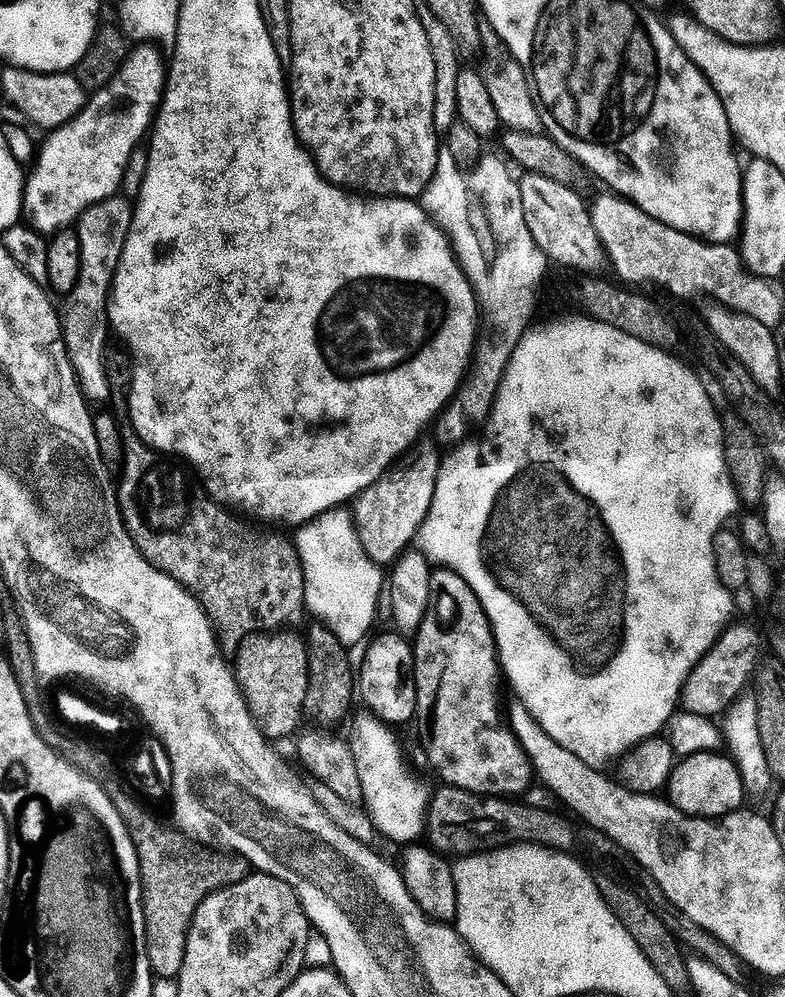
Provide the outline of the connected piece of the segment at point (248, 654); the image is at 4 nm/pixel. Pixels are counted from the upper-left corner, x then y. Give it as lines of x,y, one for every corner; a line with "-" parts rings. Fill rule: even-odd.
277,630
274,632
254,632
251,636
244,637
239,645
240,652
244,656
240,656
234,660
234,669
239,677
240,687
244,693
252,692
252,680
256,680
256,684
260,684
260,688
264,688
264,704
256,704
251,709
253,715
258,721
259,727
262,729
265,737
270,738
274,732
284,732
288,738
295,737
302,722
300,719
306,716
306,694
309,680
309,646
303,639
300,640
288,630

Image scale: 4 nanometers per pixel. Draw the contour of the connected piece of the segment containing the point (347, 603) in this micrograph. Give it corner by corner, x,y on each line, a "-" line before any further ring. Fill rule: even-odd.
344,508
332,509
320,515
308,525
301,527
296,534
297,548
304,557
305,576
307,578
306,610
315,619
325,620
347,646
360,643
370,632
378,612
380,598
384,590
384,576
381,565
376,564
367,554
358,536
355,517

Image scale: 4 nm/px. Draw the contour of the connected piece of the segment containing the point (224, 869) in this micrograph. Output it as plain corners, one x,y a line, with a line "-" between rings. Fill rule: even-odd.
129,803
126,808
126,815
133,840
137,846
137,853
140,855
140,880
144,883
144,908
148,922
150,966
159,979
175,981
180,975
182,962
186,958
188,931
198,906
202,906
202,902
210,894
242,882
248,877
250,875
250,861
245,855
229,854
227,851
208,848
181,832
171,823
163,824
156,814
147,812
144,808
147,807
143,803
-
144,824
151,824
152,831
140,832
140,828
144,828

